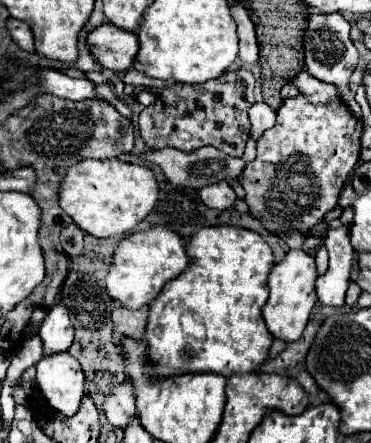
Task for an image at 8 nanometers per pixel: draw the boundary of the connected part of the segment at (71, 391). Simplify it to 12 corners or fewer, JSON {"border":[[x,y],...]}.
{"border":[[68,351],[42,355],[36,381],[56,411],[74,415],[84,371]]}

